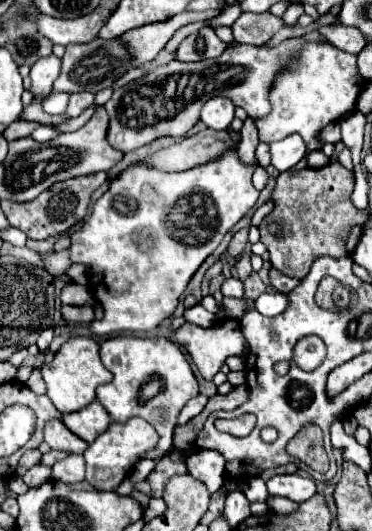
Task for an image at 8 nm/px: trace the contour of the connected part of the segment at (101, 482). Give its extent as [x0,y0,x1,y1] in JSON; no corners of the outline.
[84,418,158,490]

